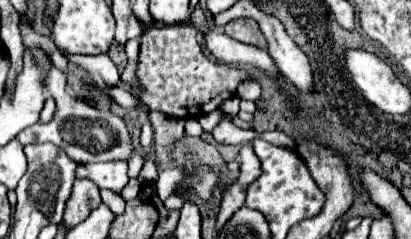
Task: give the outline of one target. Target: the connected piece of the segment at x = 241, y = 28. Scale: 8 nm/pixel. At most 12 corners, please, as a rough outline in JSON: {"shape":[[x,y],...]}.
{"shape":[[251,18],[225,24],[225,34],[265,48],[267,42]]}

